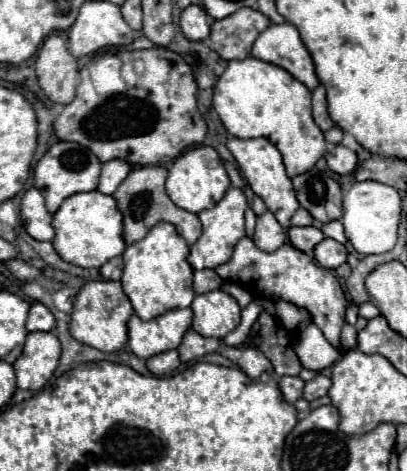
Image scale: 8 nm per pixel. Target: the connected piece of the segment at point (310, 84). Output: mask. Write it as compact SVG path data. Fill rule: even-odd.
M289 22L271 24L267 30L263 30L253 44L251 56L285 68L299 82L303 82L307 88L311 88L311 92L319 84L319 80L315 76L313 60L305 48L305 44L301 42L297 28Z

